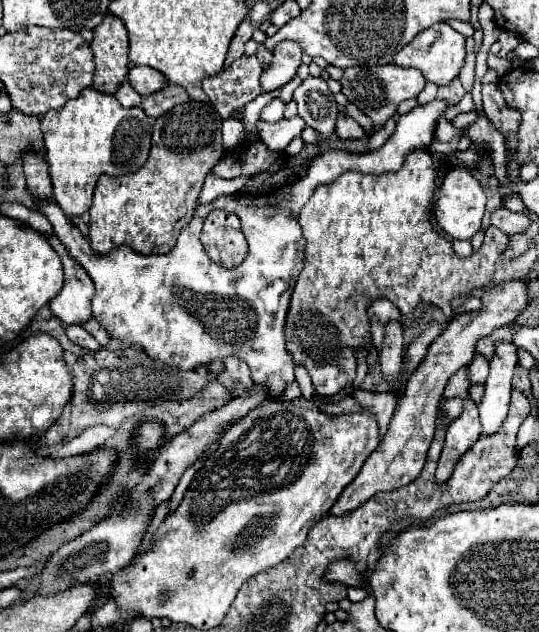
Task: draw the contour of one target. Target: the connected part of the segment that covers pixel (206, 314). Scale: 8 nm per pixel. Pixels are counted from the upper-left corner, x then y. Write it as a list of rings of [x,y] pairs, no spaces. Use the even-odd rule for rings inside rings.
[[[432,100],[400,116],[394,134],[376,152],[346,154],[340,150],[328,150],[316,156],[304,180],[282,186],[274,190],[272,196],[266,192],[232,194],[220,196],[206,206],[198,206],[190,224],[178,234],[176,246],[166,256],[142,256],[126,246],[118,246],[106,256],[94,254],[88,240],[54,200],[40,198],[36,200],[36,208],[50,220],[54,234],[68,248],[70,256],[92,278],[96,286],[92,312],[112,338],[140,344],[150,358],[180,370],[194,370],[200,364],[226,360],[226,356],[236,354],[248,364],[252,382],[270,384],[270,394],[278,396],[286,382],[294,380],[294,362],[286,348],[284,326],[290,296],[304,268],[306,240],[298,226],[300,208],[310,200],[316,186],[334,182],[338,174],[346,170],[362,174],[396,172],[412,150],[430,146],[436,122],[444,116],[448,106],[446,100]],[[216,208],[240,218],[248,243],[248,256],[232,270],[214,264],[200,244],[202,224]]]

